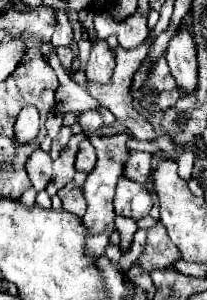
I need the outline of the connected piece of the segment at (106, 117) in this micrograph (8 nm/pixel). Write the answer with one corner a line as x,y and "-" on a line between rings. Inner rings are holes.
54,48
46,54
46,60
54,68
59,80
59,87
55,93
55,110
58,110
62,114
96,110
101,114
105,125
110,125
115,121
115,116
107,108
100,107
96,99
90,96
82,86
70,78
62,64
60,64

